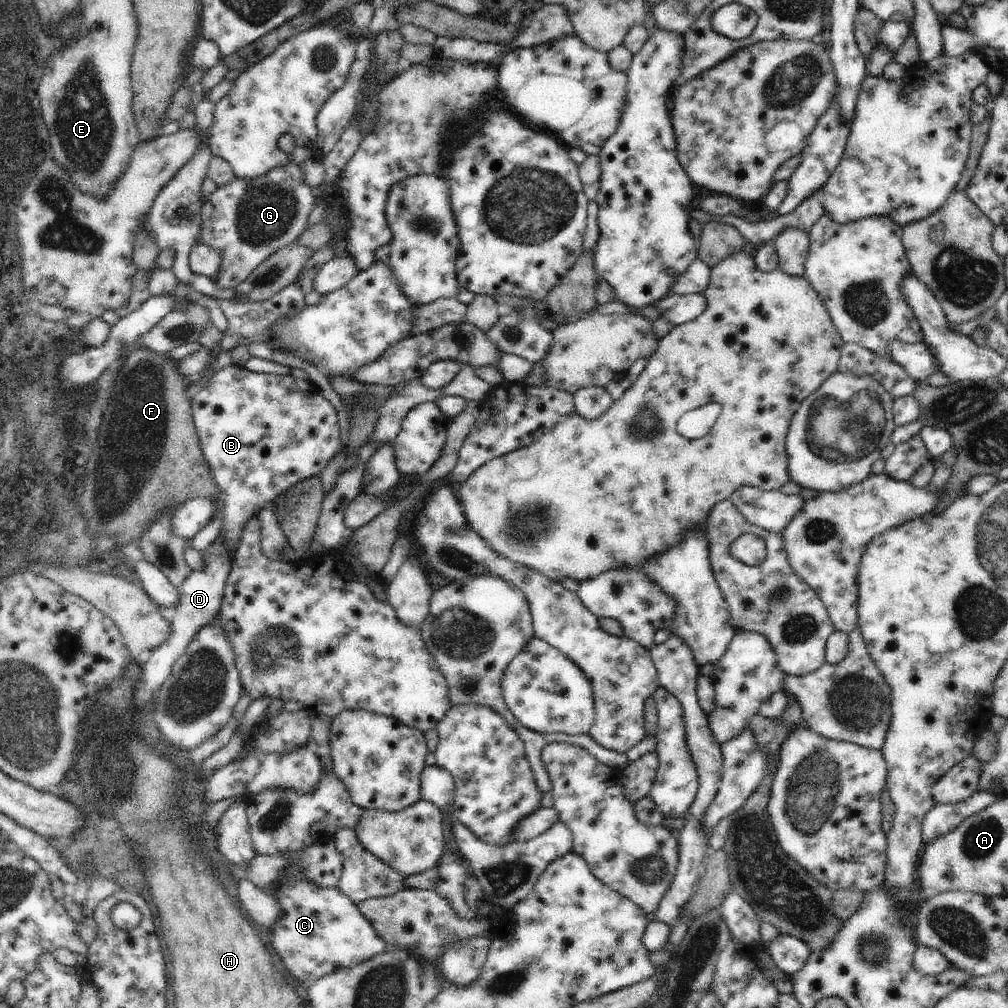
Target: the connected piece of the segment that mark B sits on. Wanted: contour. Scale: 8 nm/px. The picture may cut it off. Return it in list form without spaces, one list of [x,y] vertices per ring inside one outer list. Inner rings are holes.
[[[230,365],[191,396],[200,444],[223,498],[220,538],[233,558],[249,518],[289,486],[320,474],[341,448],[338,412],[308,378],[255,373]]]

